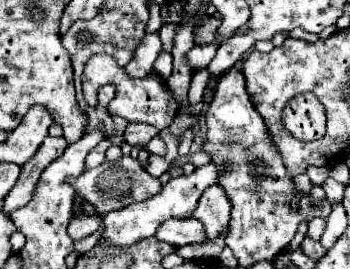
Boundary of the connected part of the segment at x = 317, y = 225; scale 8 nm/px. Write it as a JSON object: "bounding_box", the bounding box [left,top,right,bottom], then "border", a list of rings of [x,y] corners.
{"bounding_box":[306,218,326,240],"border":[[[314,218],[314,220],[310,220],[310,224],[308,224],[306,236],[312,238],[312,240],[320,240],[324,228],[326,228],[326,220],[324,220],[324,218]]]}

